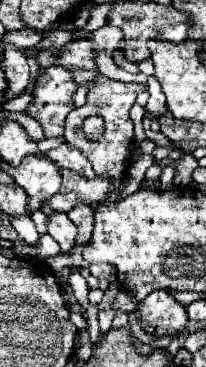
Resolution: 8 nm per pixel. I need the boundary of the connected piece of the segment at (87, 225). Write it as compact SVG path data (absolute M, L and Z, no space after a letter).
M75 205L75 209L71 209L69 219L77 225L79 235L77 235L77 243L87 243L91 239L91 231L93 231L93 209L89 205Z

